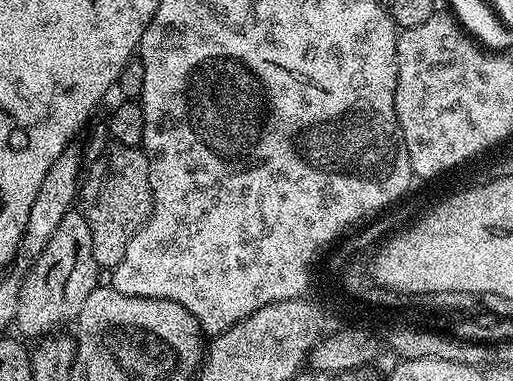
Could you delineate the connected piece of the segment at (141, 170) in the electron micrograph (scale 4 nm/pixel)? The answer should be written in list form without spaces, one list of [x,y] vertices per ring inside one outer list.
[[[115,144],[109,145],[108,149],[103,154],[99,154],[97,158],[91,163],[92,167],[87,167],[86,173],[82,178],[82,185],[78,191],[78,209],[84,215],[86,224],[92,233],[92,251],[94,252],[94,260],[97,267],[114,268],[122,260],[122,256],[126,256],[126,244],[130,244],[130,240],[137,234],[138,231],[147,222],[149,216],[152,214],[152,189],[150,188],[150,164],[148,163],[148,156],[144,153],[140,146],[117,146]]]

